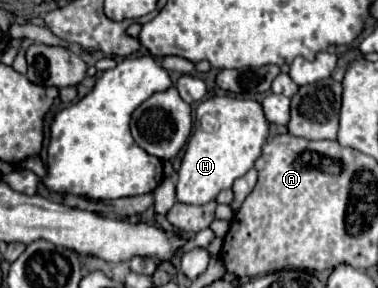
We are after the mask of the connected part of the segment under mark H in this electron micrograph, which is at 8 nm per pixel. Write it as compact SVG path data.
M227 95L201 101L195 111L195 131L177 173L177 201L205 205L213 201L219 191L231 189L233 181L253 167L267 135L269 123L257 101Z

